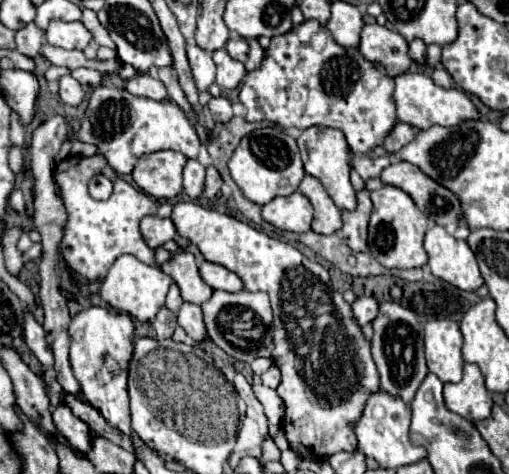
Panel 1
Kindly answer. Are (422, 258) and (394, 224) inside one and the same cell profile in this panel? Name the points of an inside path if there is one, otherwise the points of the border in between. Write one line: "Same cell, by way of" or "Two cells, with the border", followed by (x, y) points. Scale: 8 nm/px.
Same cell, by way of (407, 240)

